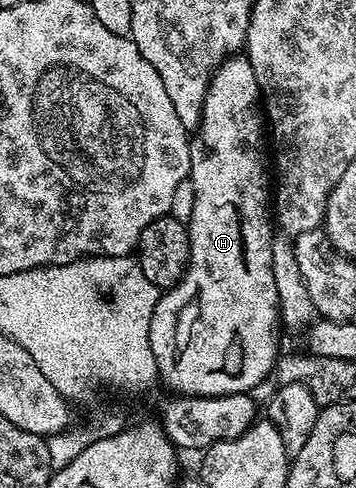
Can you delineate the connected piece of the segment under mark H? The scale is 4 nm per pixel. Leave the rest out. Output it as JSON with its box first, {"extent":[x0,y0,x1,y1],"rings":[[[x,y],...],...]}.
{"extent":[152,57,280,397],"rings":[[[247,57],[225,59],[218,70],[212,74],[208,92],[204,98],[204,108],[200,110],[200,126],[195,132],[192,144],[192,169],[190,178],[194,185],[194,213],[188,220],[188,240],[190,241],[190,259],[188,269],[173,287],[161,294],[152,314],[152,352],[156,358],[156,370],[159,382],[165,383],[177,396],[184,397],[189,393],[202,397],[218,397],[219,395],[242,395],[251,392],[267,375],[273,374],[278,362],[280,347],[280,288],[274,285],[274,269],[272,268],[272,240],[274,238],[274,191],[270,186],[270,155],[264,152],[266,147],[266,115],[262,110],[262,96],[258,77],[254,77],[254,69],[250,69]]]}

